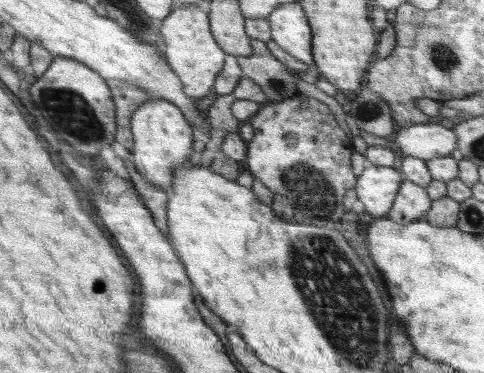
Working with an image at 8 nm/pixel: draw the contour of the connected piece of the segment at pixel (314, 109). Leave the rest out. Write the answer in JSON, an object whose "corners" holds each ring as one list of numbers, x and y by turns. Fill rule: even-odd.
{"corners":[[298,94,278,103,265,103,254,116,248,119,254,128,252,140,247,142,247,167,250,173,259,179,264,187,273,193,279,193,289,200,290,208,303,213,303,221,309,224,324,226,328,221,338,221,344,213,342,199,348,189,354,188,356,177,350,169,352,143,348,135,336,125,328,105,318,99]]}

